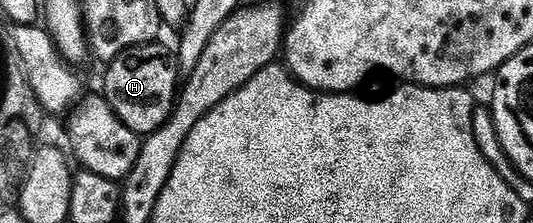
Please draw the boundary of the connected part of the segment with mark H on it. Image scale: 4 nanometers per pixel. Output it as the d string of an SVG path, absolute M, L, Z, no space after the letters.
M160 43L127 48L125 52L118 54L118 58L111 60L107 65L108 73L104 76L103 99L117 118L141 138L157 132L172 117L178 100L178 89L182 84L182 73L173 49Z

